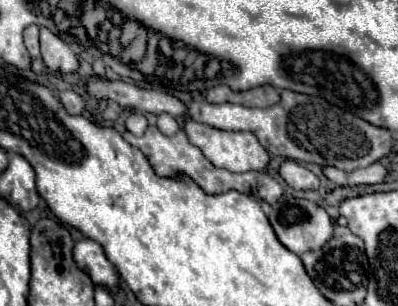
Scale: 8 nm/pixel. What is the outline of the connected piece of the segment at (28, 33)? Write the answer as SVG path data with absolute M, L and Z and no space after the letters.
M35 24L27 26L23 32L23 38L25 38L25 46L27 46L31 58L37 58L39 56L39 28Z

